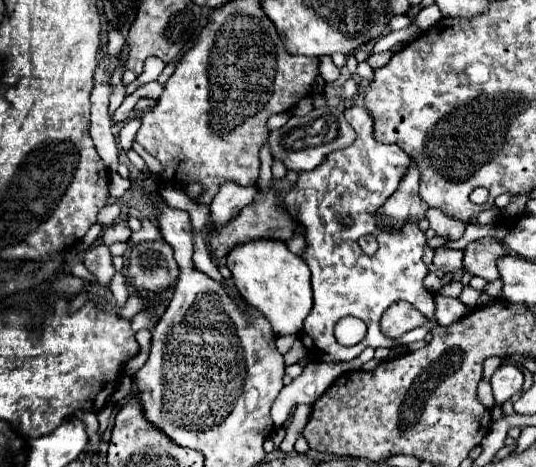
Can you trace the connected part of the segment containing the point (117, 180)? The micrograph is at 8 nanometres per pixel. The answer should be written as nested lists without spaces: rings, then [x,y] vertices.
[[[111,173],[111,185],[109,185],[109,191],[111,191],[111,197],[119,199],[127,189],[129,189],[129,179],[123,179],[119,173]]]

